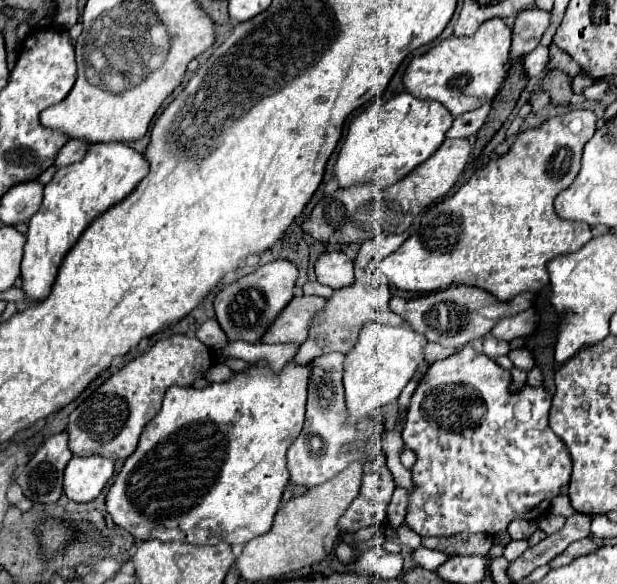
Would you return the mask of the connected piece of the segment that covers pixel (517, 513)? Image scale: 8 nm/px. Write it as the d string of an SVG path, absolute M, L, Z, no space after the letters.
M466 345L462 351L434 361L418 383L406 423L404 443L416 453L412 471L414 487L408 491L408 511L404 525L420 537L450 537L458 533L504 533L514 519L538 519L540 503L552 501L570 483L572 457L562 439L548 427L552 393L544 387L524 385L518 393L510 391L512 375L494 359Z

